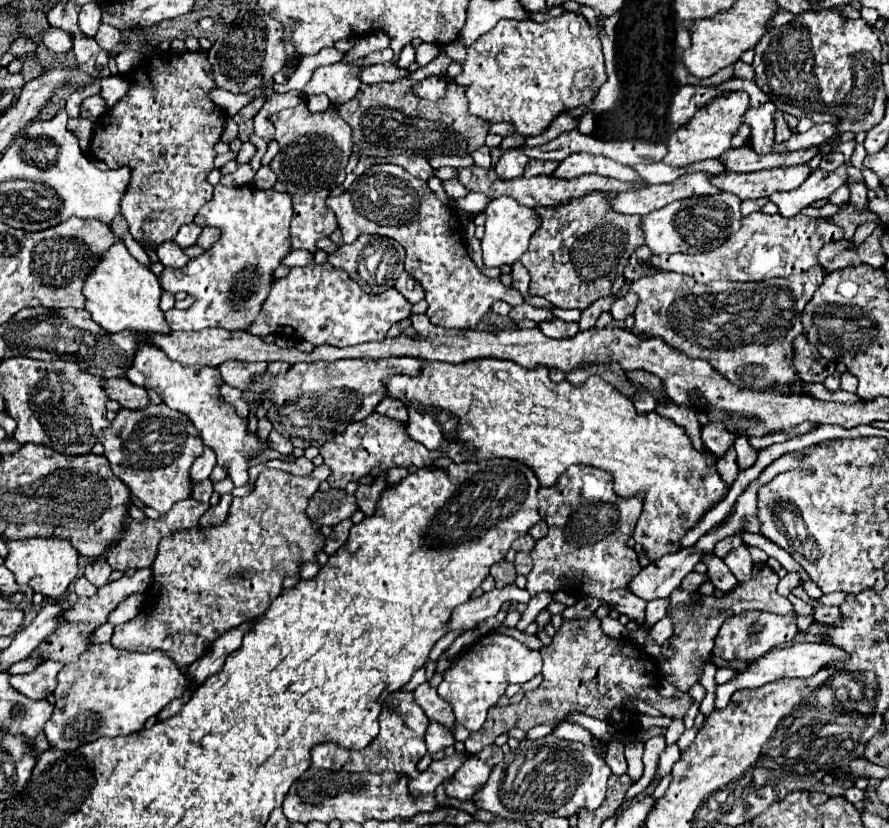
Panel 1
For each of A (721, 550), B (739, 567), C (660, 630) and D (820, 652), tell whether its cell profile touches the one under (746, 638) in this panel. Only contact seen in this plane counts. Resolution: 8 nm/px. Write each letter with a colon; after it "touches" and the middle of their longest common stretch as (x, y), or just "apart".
A: apart
B: apart
C: apart
D: touches (762, 656)

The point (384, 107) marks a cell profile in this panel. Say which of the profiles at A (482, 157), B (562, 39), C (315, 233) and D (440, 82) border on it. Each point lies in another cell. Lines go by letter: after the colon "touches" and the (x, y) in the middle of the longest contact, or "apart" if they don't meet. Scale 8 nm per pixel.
A: touches (477, 149)
B: touches (468, 104)
C: touches (347, 126)
D: touches (429, 100)

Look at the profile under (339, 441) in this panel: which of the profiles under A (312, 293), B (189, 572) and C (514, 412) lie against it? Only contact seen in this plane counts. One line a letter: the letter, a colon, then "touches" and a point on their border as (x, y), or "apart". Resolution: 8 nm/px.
A: apart
B: touches (328, 469)
C: touches (420, 443)

